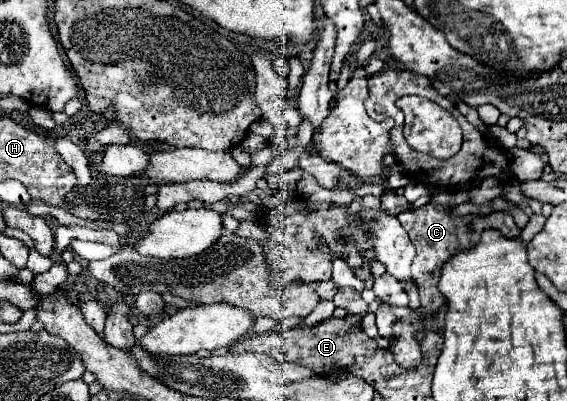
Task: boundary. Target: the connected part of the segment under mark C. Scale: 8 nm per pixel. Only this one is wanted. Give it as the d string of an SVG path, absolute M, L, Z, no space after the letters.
M426 204L422 208L414 208L414 210L406 210L400 212L396 218L400 220L400 224L404 226L404 230L408 232L412 244L416 246L416 258L412 264L412 272L414 272L414 280L418 284L420 290L420 302L422 308L428 310L438 310L446 304L442 292L438 290L438 280L440 280L440 272L442 266L456 254L474 248L480 242L480 236L484 230L492 228L498 230L504 238L518 238L520 230L514 222L514 218L508 212L494 212L490 216L454 216L452 218L452 208L454 206L436 206L436 204Z

